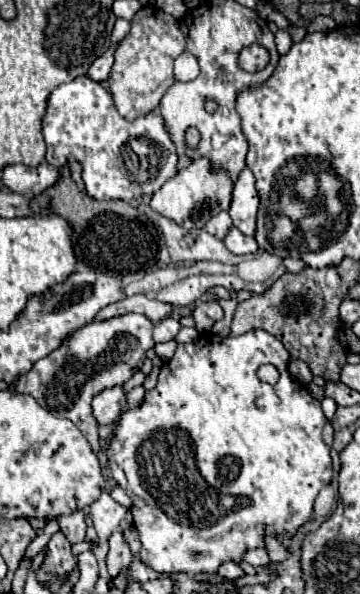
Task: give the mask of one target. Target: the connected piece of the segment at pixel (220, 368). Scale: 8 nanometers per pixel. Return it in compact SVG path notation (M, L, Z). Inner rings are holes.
M254 329L248 331L244 335L238 337L218 337L214 333L204 333L200 335L194 343L182 343L178 345L174 357L170 361L166 361L160 369L160 377L158 383L152 391L146 391L144 401L140 403L140 407L126 411L120 415L116 429L114 429L114 437L112 443L106 451L108 459L116 461L116 465L122 471L154 471L160 473L160 485L154 485L154 499L140 499L138 495L134 495L128 487L128 479L126 479L126 491L134 501L132 507L132 515L134 515L134 525L140 531L140 541L142 541L142 551L138 553L140 559L150 565L152 569L156 569L158 573L178 573L178 571L188 571L188 573L216 573L222 561L242 561L242 555L246 549L254 549L254 547L264 547L264 535L270 533L274 537L278 537L280 543L284 543L284 547L288 549L288 539L292 533L296 533L296 529L308 521L312 517L312 505L314 499L318 495L318 491L330 483L332 479L332 459L330 459L330 447L322 441L322 429L326 425L326 417L324 411L320 407L320 401L316 401L304 385L300 385L290 373L288 373L288 361L290 361L290 353L288 349L268 331L264 329ZM264 363L272 363L276 365L276 369L280 371L280 379L274 385L262 383L256 375L258 367Z

